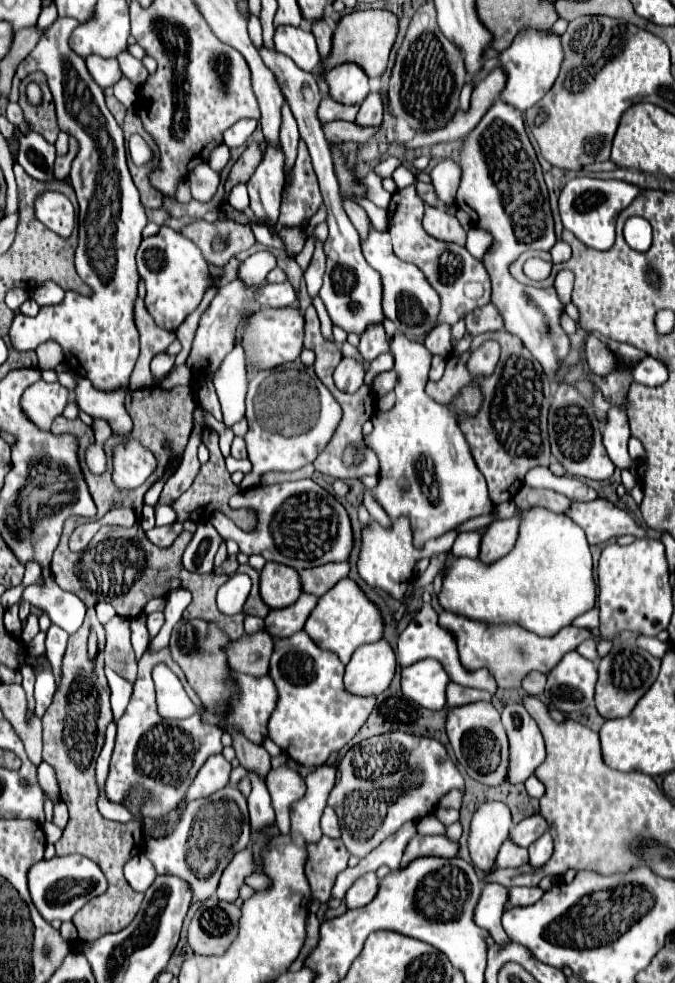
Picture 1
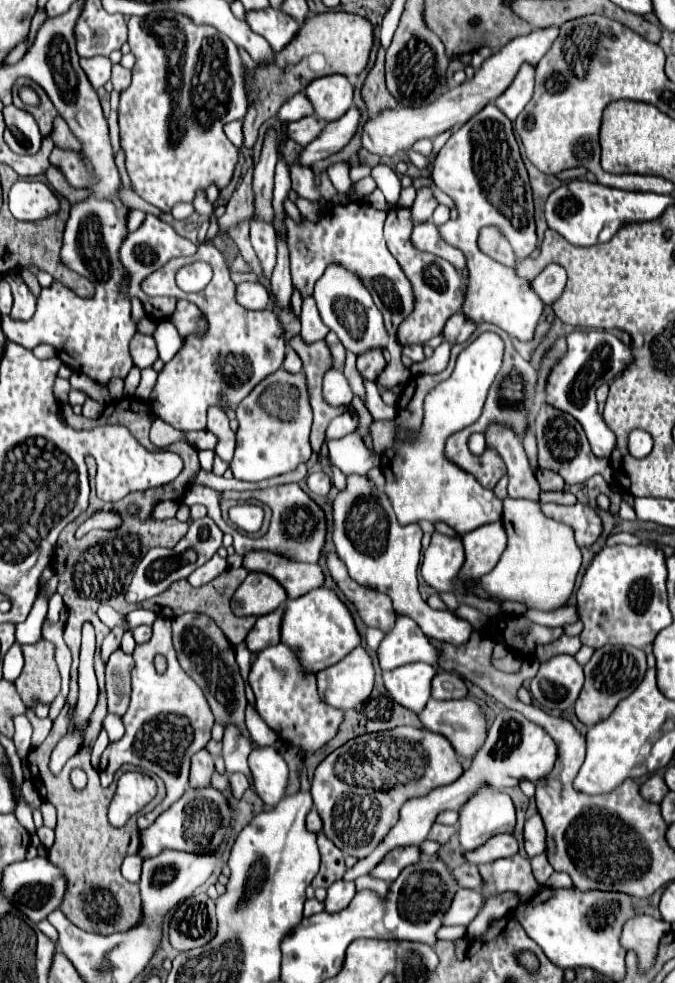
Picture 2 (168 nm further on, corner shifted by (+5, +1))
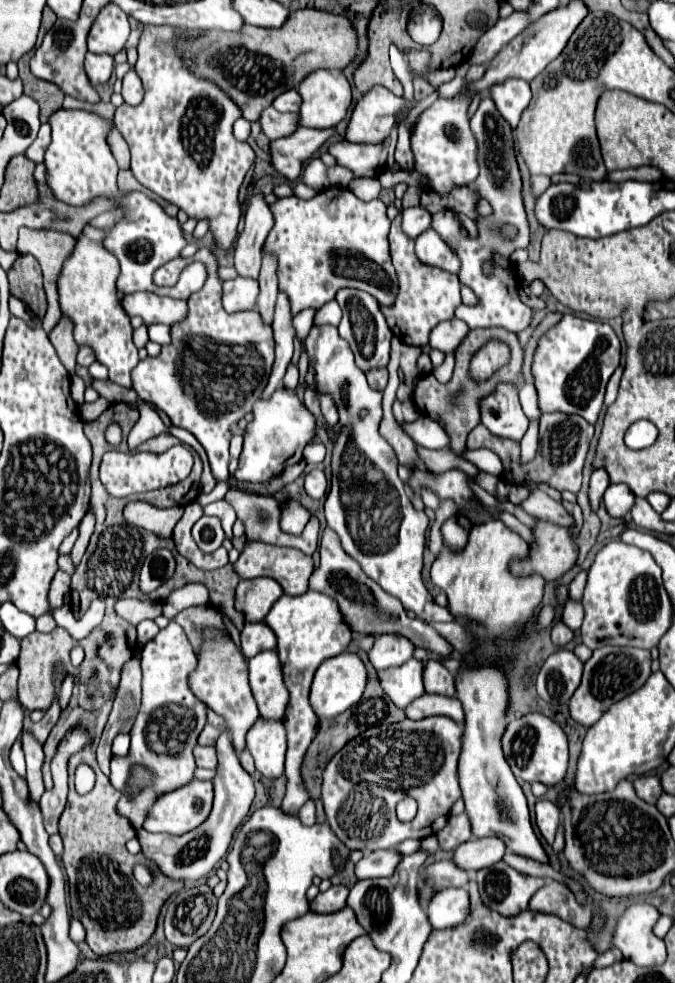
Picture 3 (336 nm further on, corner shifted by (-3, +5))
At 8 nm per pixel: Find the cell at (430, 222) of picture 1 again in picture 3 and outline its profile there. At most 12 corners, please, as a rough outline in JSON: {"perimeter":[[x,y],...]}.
{"perimeter":[[432,228],[416,238],[416,256],[448,272],[460,270],[456,252]]}

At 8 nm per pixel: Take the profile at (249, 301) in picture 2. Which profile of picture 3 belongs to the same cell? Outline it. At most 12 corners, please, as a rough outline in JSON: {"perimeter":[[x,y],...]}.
{"perimeter":[[254,278],[224,282],[226,312],[256,308],[260,284]]}

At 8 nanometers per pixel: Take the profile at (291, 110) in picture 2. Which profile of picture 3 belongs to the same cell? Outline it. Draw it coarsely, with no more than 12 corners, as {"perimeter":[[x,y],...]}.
{"perimeter":[[286,90],[274,104],[278,112],[300,110],[300,94]]}

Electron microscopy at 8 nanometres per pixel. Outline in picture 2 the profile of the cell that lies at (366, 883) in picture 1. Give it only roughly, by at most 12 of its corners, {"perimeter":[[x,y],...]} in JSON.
{"perimeter":[[334,882],[324,910],[340,912],[356,894],[354,882]]}

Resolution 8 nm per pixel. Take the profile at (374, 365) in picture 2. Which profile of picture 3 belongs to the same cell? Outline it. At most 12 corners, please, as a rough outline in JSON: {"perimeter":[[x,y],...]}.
{"perimeter":[[368,370],[368,384],[384,390],[388,382],[388,370]]}

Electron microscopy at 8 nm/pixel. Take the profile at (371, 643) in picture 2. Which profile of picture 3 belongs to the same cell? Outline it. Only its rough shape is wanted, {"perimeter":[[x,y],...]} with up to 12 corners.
{"perimeter":[[364,634],[354,638],[350,652],[368,652],[374,640],[374,634]]}

